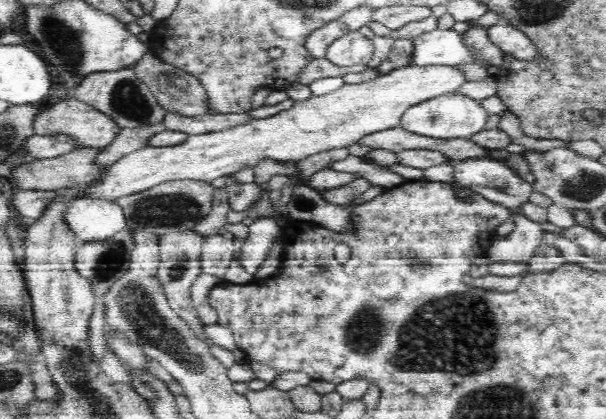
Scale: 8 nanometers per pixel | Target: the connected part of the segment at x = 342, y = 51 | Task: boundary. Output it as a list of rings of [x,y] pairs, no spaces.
[[[358,29],[332,42],[326,52],[326,58],[340,66],[354,66],[360,63],[367,65],[374,60],[374,54],[376,46],[372,38],[368,38]]]

